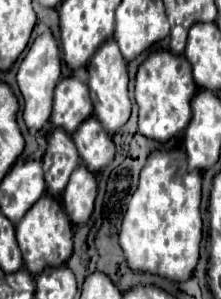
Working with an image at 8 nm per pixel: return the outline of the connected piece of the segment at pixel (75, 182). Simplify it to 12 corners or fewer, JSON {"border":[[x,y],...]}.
{"border":[[76,166],[62,194],[74,224],[88,222],[98,184]]}

